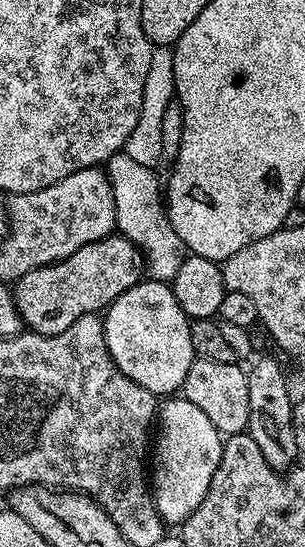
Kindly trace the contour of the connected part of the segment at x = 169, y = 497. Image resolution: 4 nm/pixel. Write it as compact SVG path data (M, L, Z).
M171 397L158 408L157 430L153 435L153 450L149 455L149 486L153 492L155 508L164 524L181 525L205 501L213 473L221 461L224 436L193 405L193 401L182 397Z

